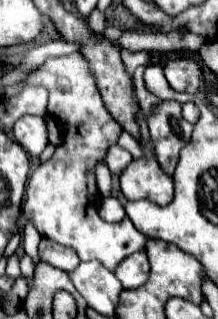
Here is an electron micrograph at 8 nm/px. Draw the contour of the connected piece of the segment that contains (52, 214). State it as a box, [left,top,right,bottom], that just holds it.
[23,52,147,270]

